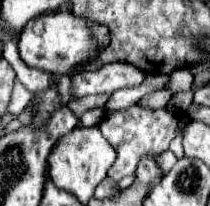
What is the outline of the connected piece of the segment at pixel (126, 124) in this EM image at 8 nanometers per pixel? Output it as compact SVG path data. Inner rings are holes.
M138 104L128 110L114 112L110 118L106 118L100 124L100 132L118 152L114 166L108 170L108 176L114 178L114 182L118 182L124 176L134 174L136 164L144 154L162 154L164 150L168 150L170 140L178 134L178 120L180 120L178 114L170 114L168 110L162 110L162 108L146 110L146 108L140 108Z

